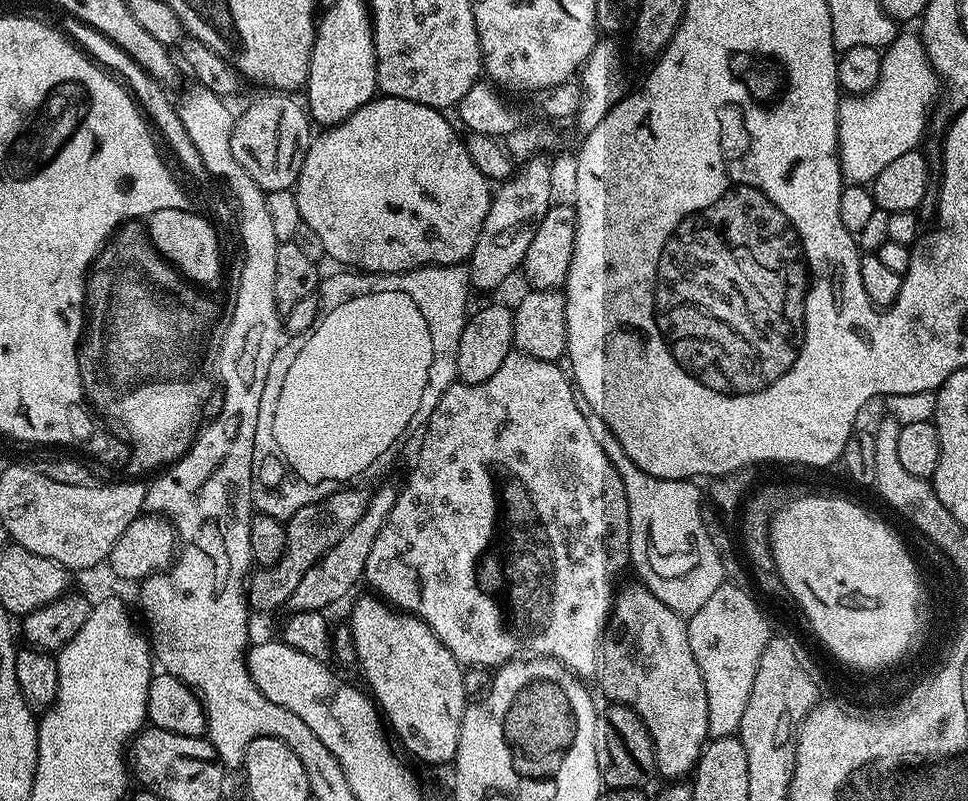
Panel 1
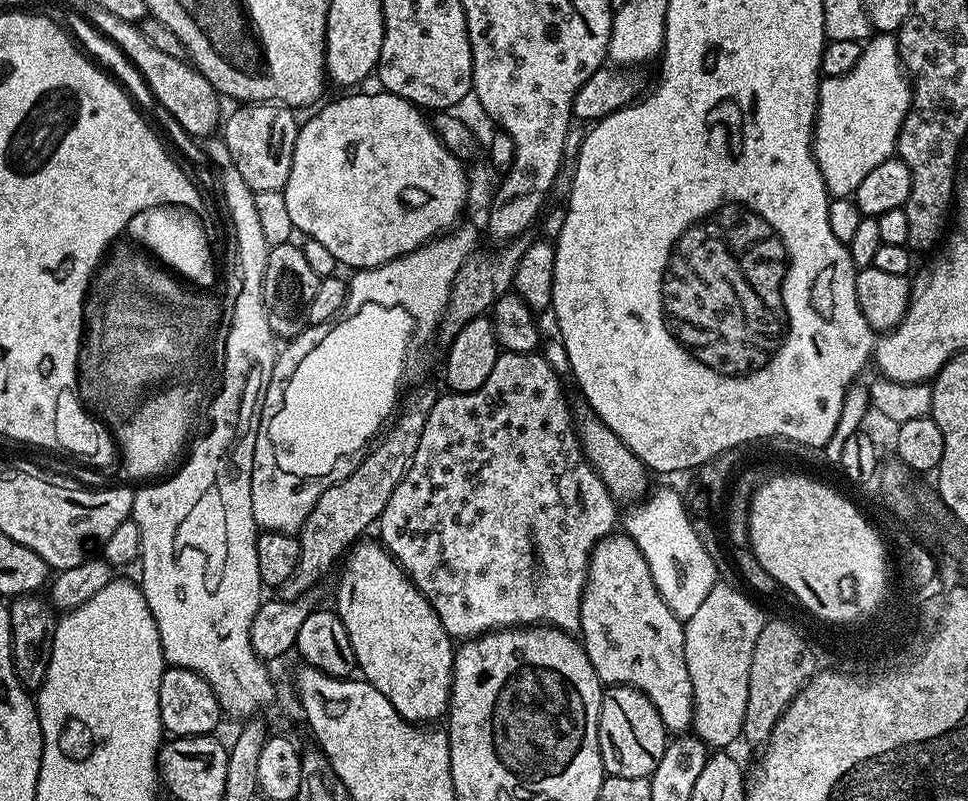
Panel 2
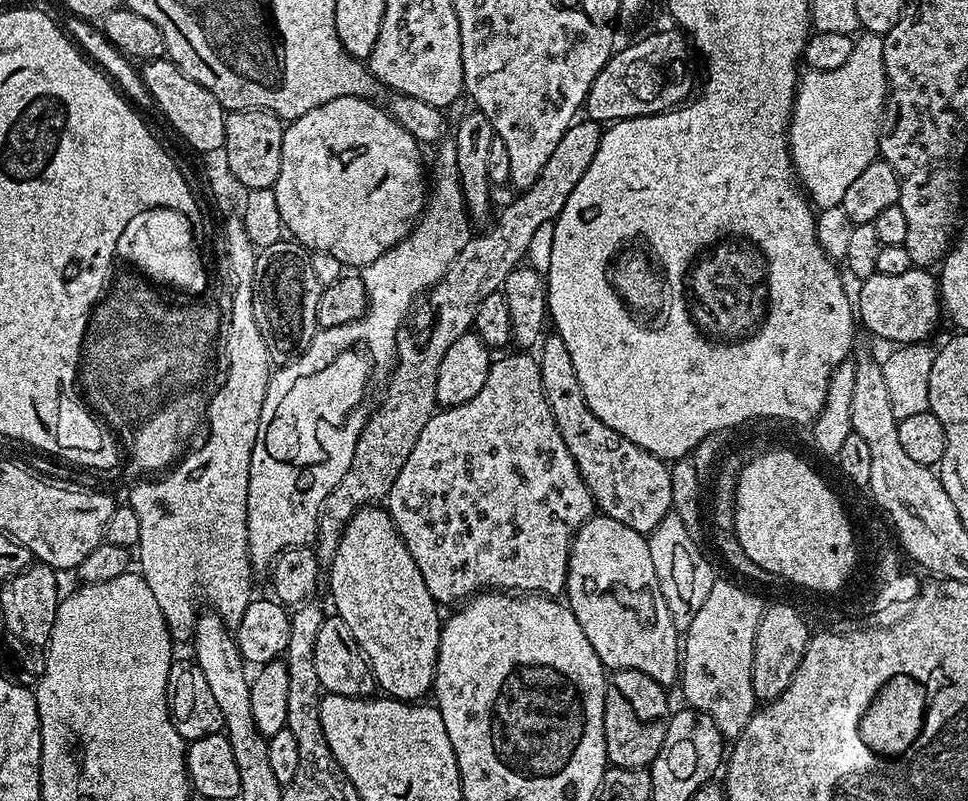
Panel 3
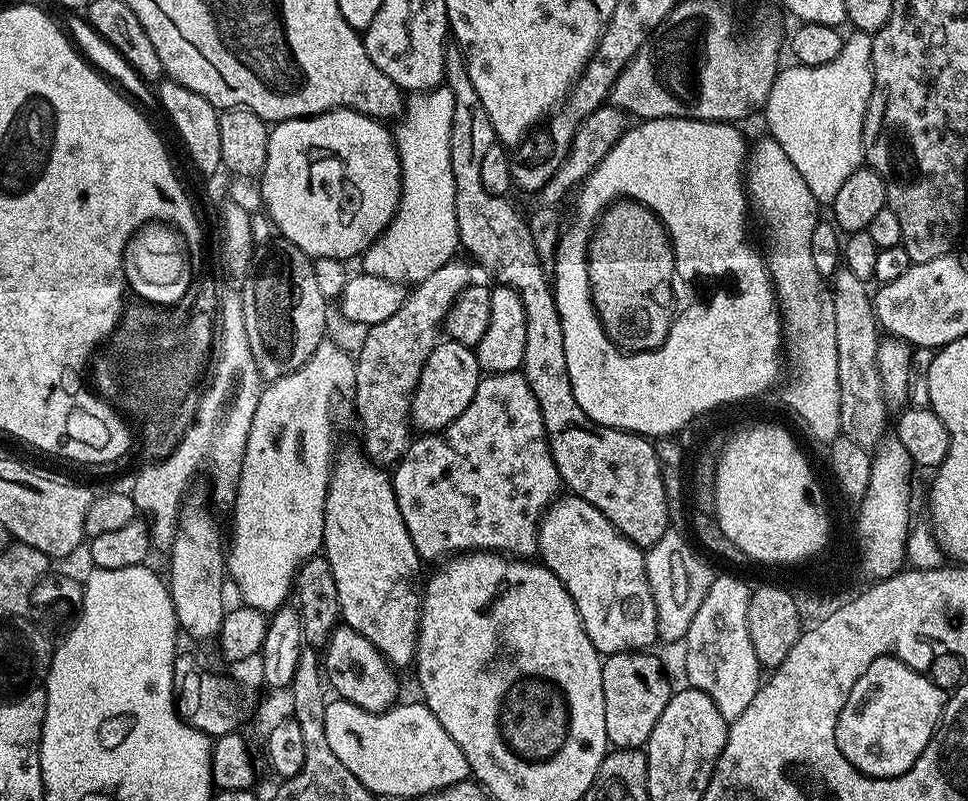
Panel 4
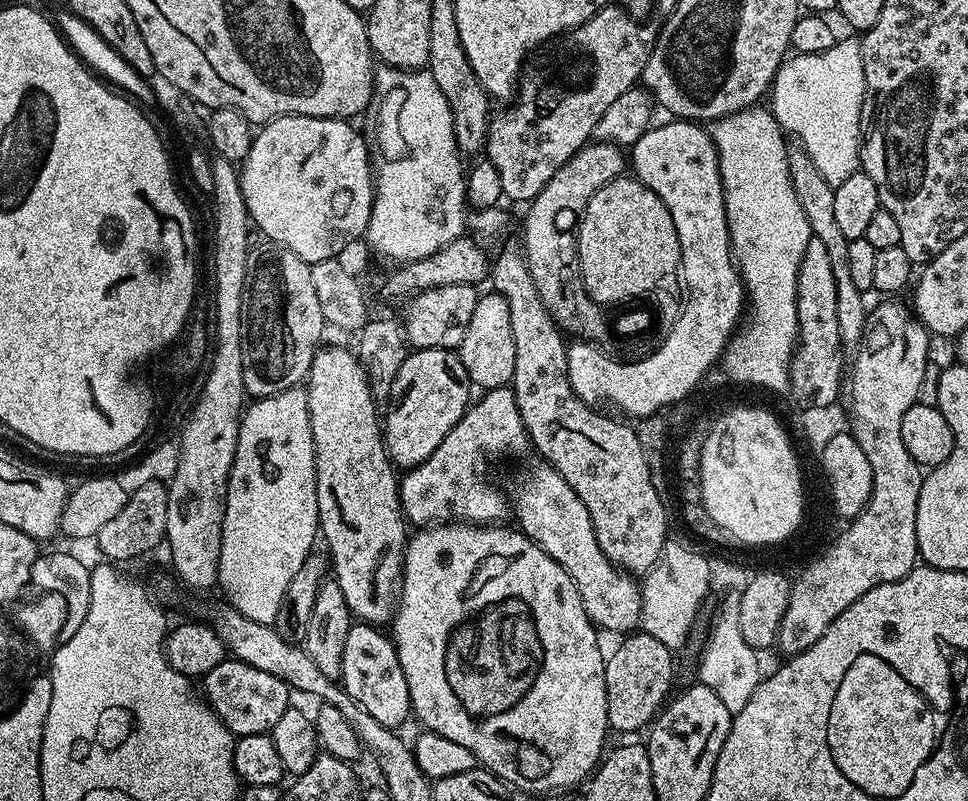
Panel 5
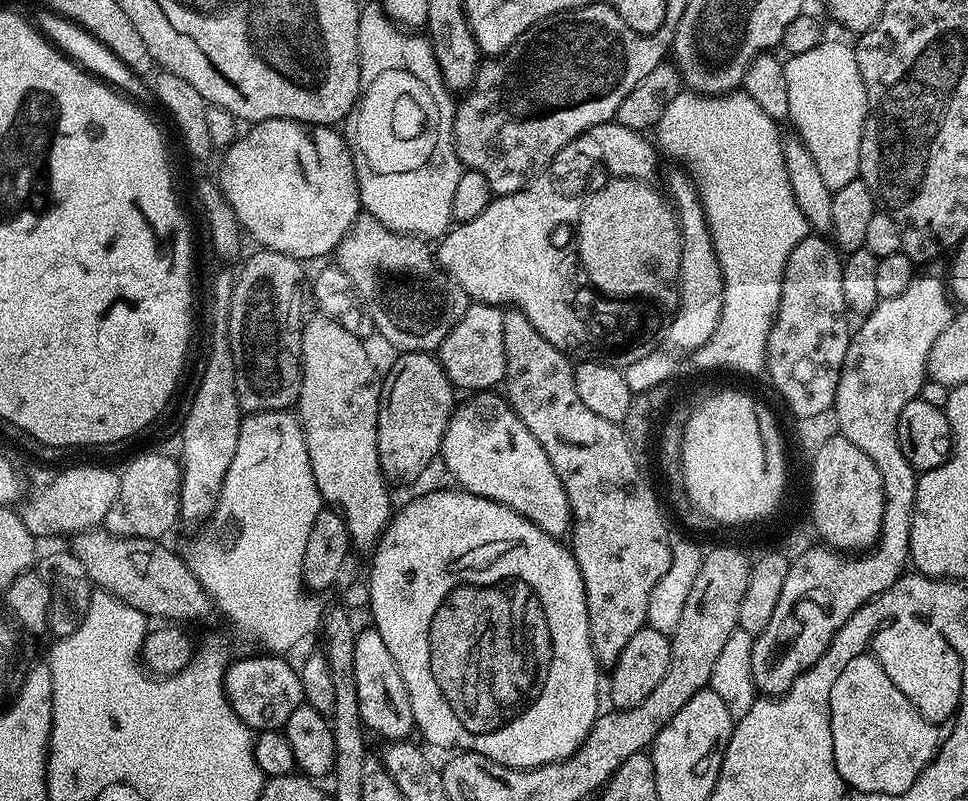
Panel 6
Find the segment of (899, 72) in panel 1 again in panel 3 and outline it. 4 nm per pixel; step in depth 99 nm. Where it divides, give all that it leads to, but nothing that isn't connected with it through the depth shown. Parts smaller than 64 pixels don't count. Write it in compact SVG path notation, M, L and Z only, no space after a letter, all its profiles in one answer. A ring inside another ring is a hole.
M861 31L855 37L850 58L846 58L846 63L843 66L838 66L838 70L822 70L821 72L808 70L805 73L805 76L801 75L799 77L796 85L796 97L792 103L792 119L788 121L788 148L792 151L792 166L799 183L802 185L803 191L807 193L811 203L817 209L839 208L846 190L857 180L858 174L862 174L862 170L866 170L866 166L870 166L878 158L880 150L880 119L884 113L884 103L888 100L888 79L886 78L886 70L884 69L883 35L879 32Z

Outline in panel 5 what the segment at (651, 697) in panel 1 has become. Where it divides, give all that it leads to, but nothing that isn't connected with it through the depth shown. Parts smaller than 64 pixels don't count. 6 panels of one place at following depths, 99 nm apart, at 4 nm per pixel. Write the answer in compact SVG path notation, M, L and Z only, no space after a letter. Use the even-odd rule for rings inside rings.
M535 462L512 484L510 508L519 531L546 550L562 570L582 598L584 615L592 619L597 629L631 634L640 628L640 590L629 573L610 563L598 546L594 534L594 522L590 522L590 510L582 506L582 498L570 490L566 478L558 474L546 462Z

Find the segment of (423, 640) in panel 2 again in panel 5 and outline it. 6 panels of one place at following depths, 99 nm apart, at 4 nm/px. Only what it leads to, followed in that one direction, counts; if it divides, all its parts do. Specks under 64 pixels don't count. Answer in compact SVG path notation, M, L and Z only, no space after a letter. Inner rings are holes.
M324 346L312 359L306 391L316 455L319 535L332 555L334 578L338 586L342 586L342 594L346 594L346 606L350 606L353 617L365 624L387 625L395 615L400 593L406 547L406 517L400 506L398 472L388 459L388 450L384 447L382 416L376 413L377 401L368 383L368 374L355 351Z

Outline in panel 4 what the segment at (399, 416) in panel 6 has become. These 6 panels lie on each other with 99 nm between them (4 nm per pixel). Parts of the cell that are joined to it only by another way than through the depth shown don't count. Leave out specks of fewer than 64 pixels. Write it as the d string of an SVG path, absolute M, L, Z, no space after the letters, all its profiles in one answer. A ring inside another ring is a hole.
M451 338L441 339L430 358L426 358L426 366L422 366L422 378L418 378L418 386L412 395L410 423L413 429L424 434L440 432L447 424L454 422L454 418L458 418L458 414L470 406L481 375L482 369L473 349Z

